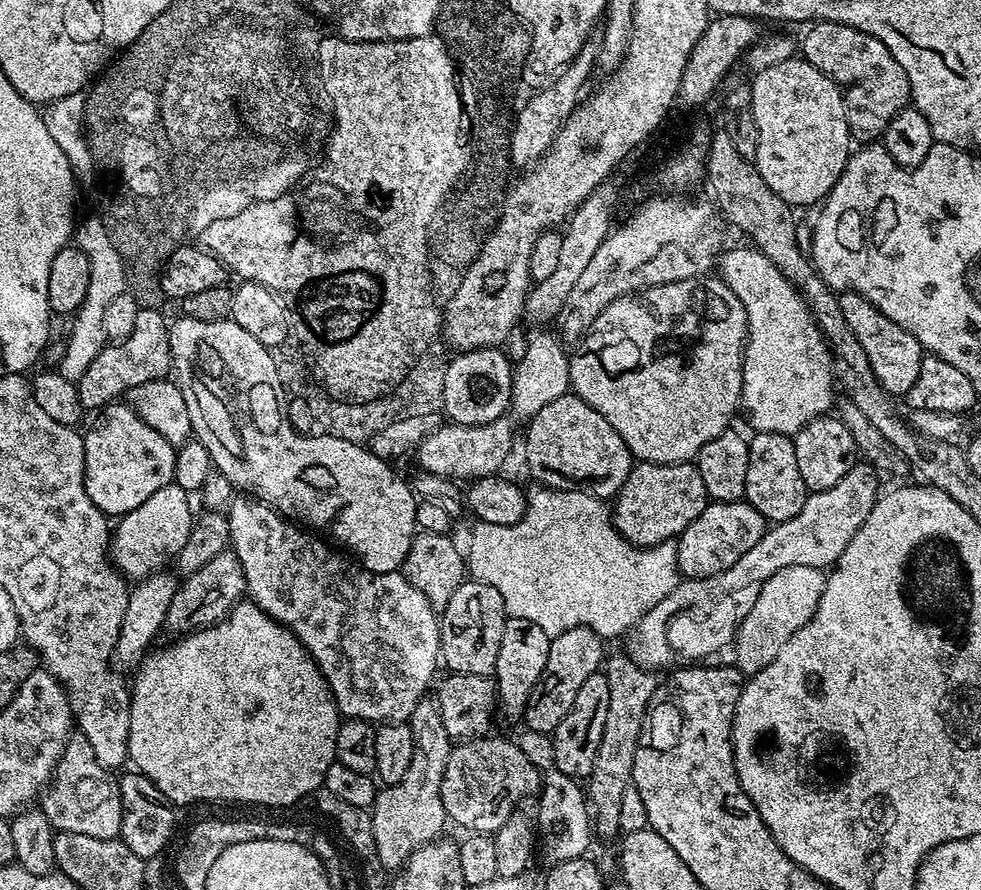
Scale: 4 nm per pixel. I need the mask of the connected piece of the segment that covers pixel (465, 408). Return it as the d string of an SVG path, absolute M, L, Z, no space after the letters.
M499 347L456 352L449 359L445 386L440 400L444 412L454 424L489 424L509 411L512 403L513 361L500 353Z

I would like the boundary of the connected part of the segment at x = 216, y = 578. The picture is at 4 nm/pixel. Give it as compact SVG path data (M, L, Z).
M222 551L181 581L179 590L170 602L170 610L166 610L164 628L176 632L175 634L191 634L201 628L208 628L224 619L235 604L241 603L245 592L242 562L238 562L235 552Z

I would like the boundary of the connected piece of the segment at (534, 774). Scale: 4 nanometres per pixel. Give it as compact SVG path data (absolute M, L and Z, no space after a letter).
M489 734L473 740L457 743L446 764L442 778L442 802L445 815L449 821L456 822L465 831L474 834L493 834L521 806L520 800L527 796L535 797L542 788L542 772L531 764L530 759L520 749L515 739L503 740L500 736Z

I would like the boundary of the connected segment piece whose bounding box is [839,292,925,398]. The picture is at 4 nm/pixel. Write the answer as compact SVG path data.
M841 292L839 297L842 315L845 316L846 322L850 322L854 338L862 342L862 350L866 350L866 358L870 358L874 378L878 378L889 397L903 397L910 390L910 386L914 386L914 378L918 378L920 363L925 358L918 338L902 330L898 322L890 322L890 318L886 318L886 314L882 314L882 310L878 310L864 296L859 296L856 292Z

